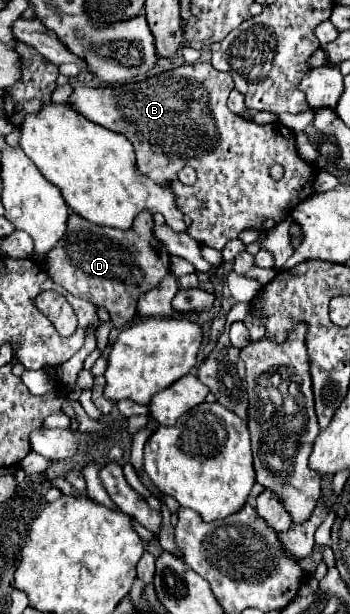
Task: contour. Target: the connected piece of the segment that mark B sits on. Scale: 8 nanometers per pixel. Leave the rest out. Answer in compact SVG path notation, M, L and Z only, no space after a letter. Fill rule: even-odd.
M195 63L157 73L137 83L117 85L117 89L77 87L67 103L77 113L85 115L85 119L109 131L123 133L135 145L139 171L157 183L171 183L177 195L179 209L183 209L183 213L189 215L193 221L191 227L187 227L187 233L199 243L221 251L231 239L237 239L237 235L245 229L255 229L263 233L273 229L279 221L287 219L291 209L305 197L309 197L317 175L317 169L313 171L313 167L309 163L303 163L299 153L295 153L295 133L291 129L283 127L281 123L259 125L229 111L227 97L231 91L231 75L217 71L211 63ZM273 163L279 163L285 169L285 175L279 181L269 175L269 167ZM185 165L197 171L197 183L191 187L183 185L177 179L177 173Z

